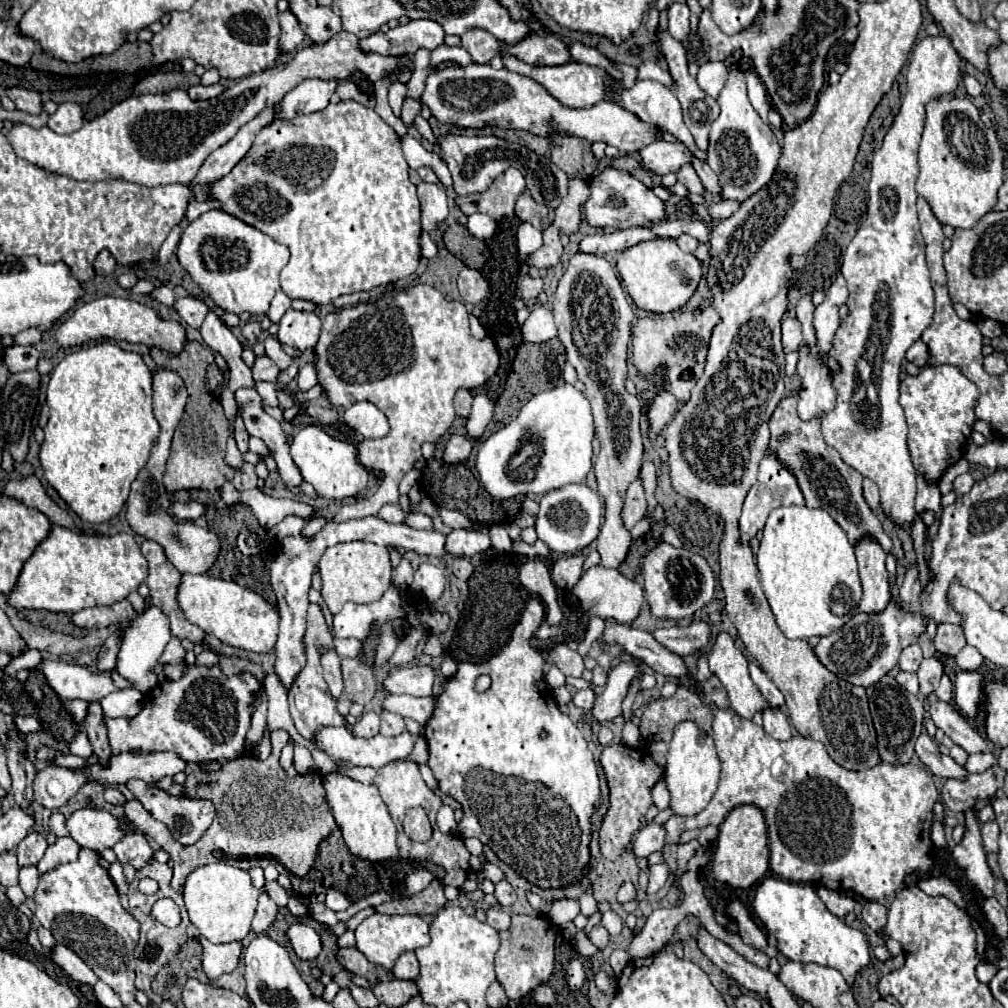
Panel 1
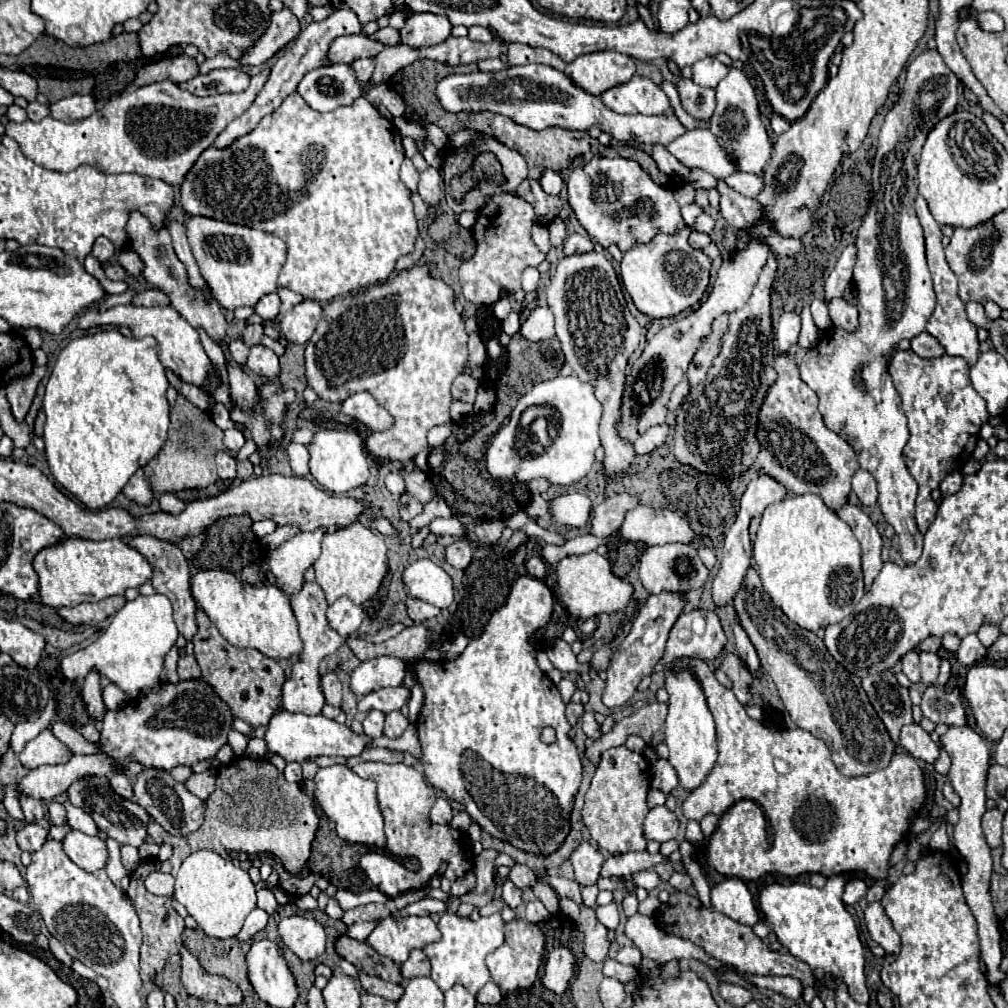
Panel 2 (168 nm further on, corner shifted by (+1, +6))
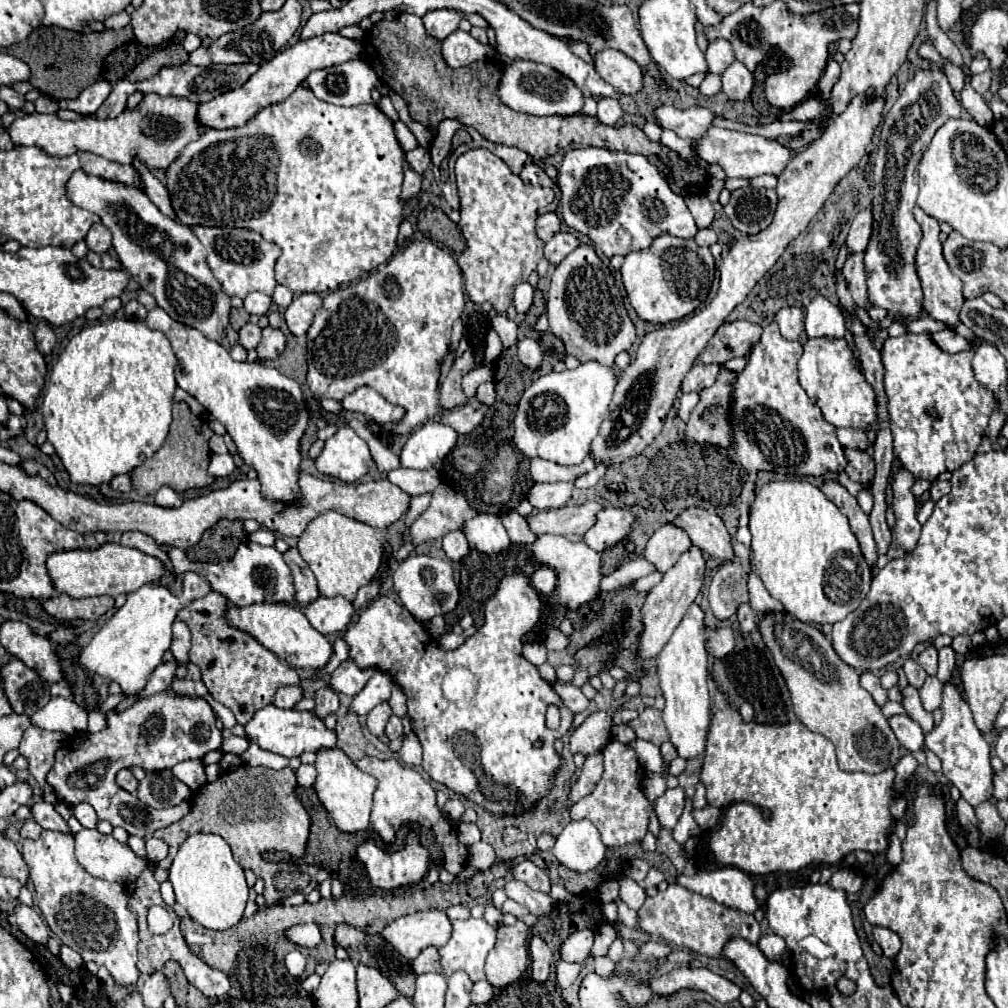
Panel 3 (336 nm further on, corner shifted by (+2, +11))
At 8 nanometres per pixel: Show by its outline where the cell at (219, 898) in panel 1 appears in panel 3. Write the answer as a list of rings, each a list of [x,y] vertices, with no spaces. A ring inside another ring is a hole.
[[[199,832],[189,836],[169,868],[169,882],[175,888],[177,902],[195,922],[209,930],[227,930],[235,926],[241,920],[249,898],[243,868],[233,860],[229,844],[217,834]]]

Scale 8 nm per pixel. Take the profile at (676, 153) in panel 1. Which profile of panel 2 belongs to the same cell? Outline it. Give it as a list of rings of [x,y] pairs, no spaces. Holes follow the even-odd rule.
[[[688,131],[668,145],[668,151],[688,169],[704,169],[716,179],[726,179],[738,173],[738,163],[728,155],[726,147],[718,143],[718,137],[708,131]]]

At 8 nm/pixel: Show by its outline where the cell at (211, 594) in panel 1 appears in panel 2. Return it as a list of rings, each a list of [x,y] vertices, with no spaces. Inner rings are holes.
[[[210,569],[200,571],[192,579],[192,597],[228,643],[258,649],[272,659],[290,659],[302,653],[302,639],[290,599],[278,587],[248,587],[242,585],[234,573]]]

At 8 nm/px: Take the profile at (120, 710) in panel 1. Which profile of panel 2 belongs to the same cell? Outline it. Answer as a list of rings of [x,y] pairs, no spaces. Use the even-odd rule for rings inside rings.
[[[110,683],[110,685],[102,691],[102,697],[104,697],[104,705],[106,705],[108,709],[120,709],[120,707],[124,707],[124,705],[130,701],[130,697],[128,697],[122,689],[118,689],[114,683]]]

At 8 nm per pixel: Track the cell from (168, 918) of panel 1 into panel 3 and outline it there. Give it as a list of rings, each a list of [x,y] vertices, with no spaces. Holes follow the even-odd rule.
[[[43,830],[37,840],[25,840],[23,858],[29,866],[29,880],[35,888],[35,904],[41,908],[53,934],[77,950],[83,960],[105,966],[117,986],[133,988],[137,970],[137,918],[127,908],[127,896],[119,882],[87,874],[73,854],[73,836]]]

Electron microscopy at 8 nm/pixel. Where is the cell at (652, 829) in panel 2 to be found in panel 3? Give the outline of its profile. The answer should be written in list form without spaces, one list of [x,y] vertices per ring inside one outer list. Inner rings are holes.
[[[677,786],[673,790],[667,790],[657,802],[655,802],[655,814],[659,818],[661,828],[673,830],[681,812],[685,806],[685,792]]]

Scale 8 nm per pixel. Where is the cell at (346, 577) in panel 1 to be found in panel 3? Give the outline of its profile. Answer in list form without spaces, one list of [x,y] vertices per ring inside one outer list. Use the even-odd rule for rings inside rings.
[[[325,512],[307,526],[305,534],[301,534],[297,550],[313,570],[319,584],[319,592],[323,596],[339,594],[353,602],[357,590],[369,584],[381,566],[383,540],[379,530],[369,524],[363,524],[337,512]]]

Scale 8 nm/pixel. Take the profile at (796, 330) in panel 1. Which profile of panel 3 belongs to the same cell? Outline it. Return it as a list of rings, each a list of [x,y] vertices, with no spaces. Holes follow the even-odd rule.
[[[791,306],[791,308],[781,308],[777,314],[775,314],[775,322],[781,330],[781,336],[785,340],[797,340],[803,332],[803,310],[797,308],[797,306]]]

